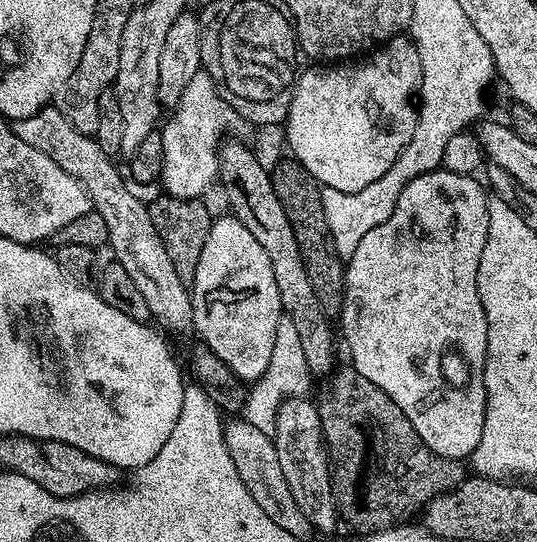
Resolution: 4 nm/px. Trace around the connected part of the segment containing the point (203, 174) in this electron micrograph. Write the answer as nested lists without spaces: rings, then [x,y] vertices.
[[[201,71],[190,79],[182,99],[171,110],[172,118],[163,122],[159,130],[164,140],[164,162],[159,180],[164,181],[163,192],[169,197],[203,198],[204,192],[218,181],[220,171],[220,132],[238,121],[236,113],[220,96],[214,79]]]

